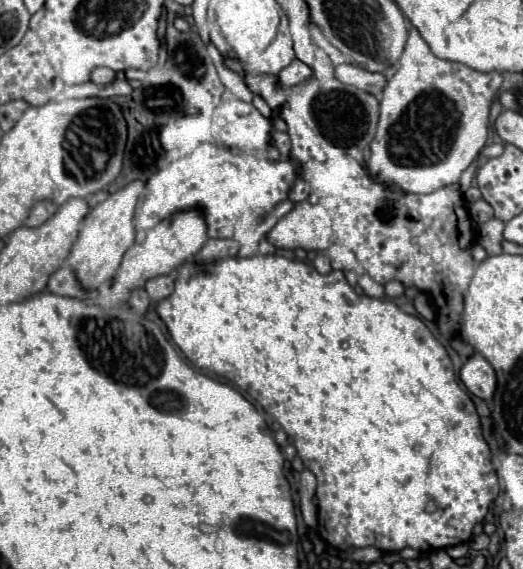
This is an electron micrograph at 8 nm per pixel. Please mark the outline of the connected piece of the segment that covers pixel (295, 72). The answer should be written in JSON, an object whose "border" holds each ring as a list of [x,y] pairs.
{"border":[[[294,60],[294,62],[290,62],[290,64],[278,74],[278,86],[280,86],[282,90],[288,90],[288,88],[292,88],[292,86],[308,80],[310,76],[312,76],[312,70],[310,70],[306,64],[302,64],[300,60]]]}

